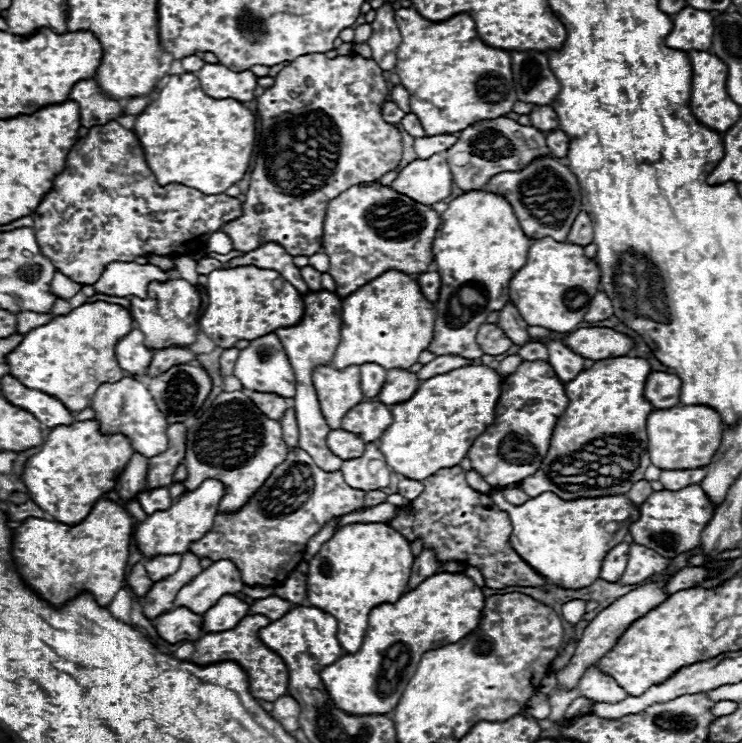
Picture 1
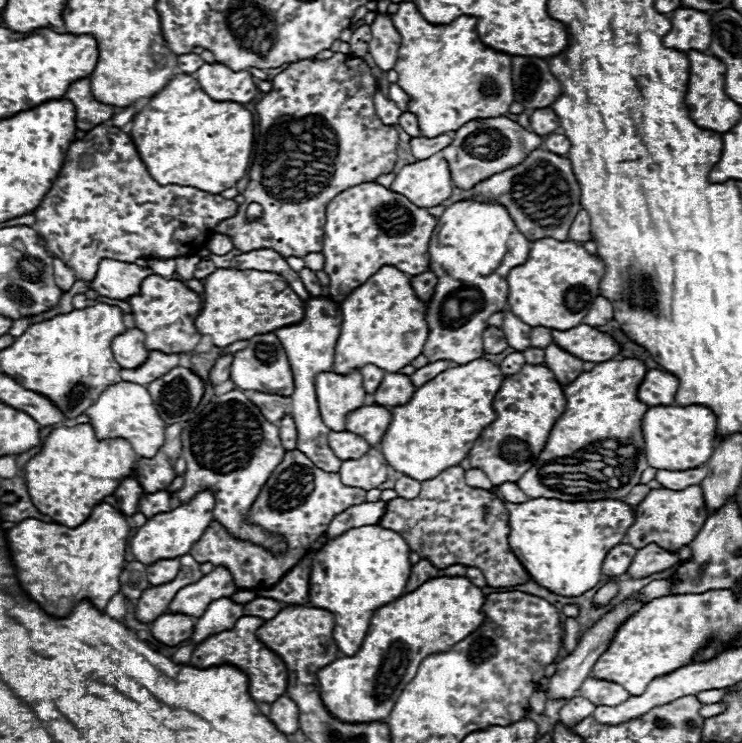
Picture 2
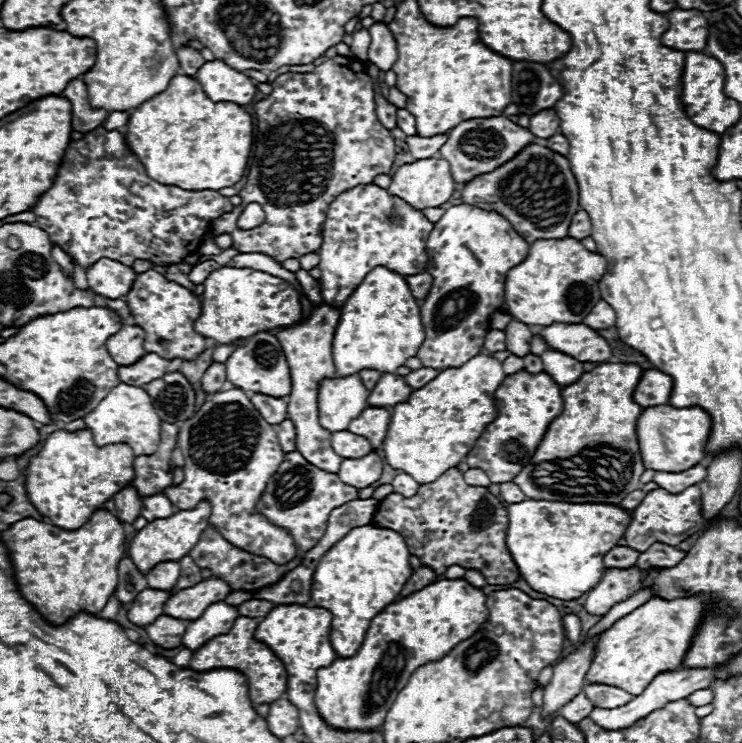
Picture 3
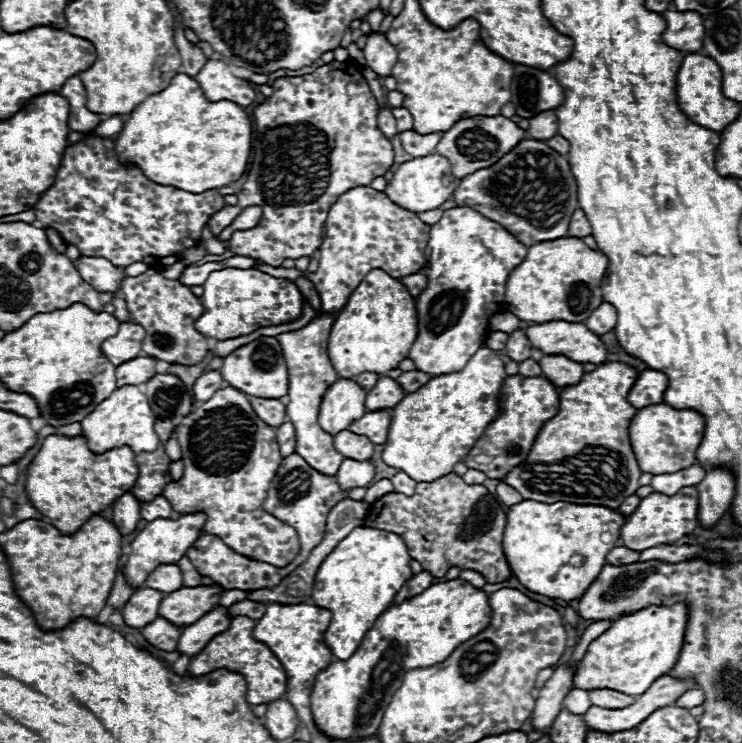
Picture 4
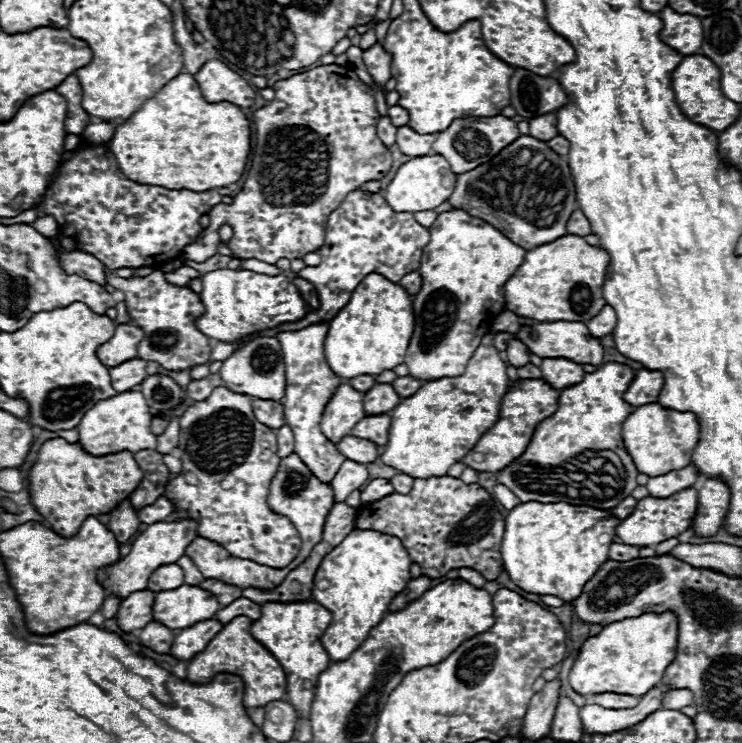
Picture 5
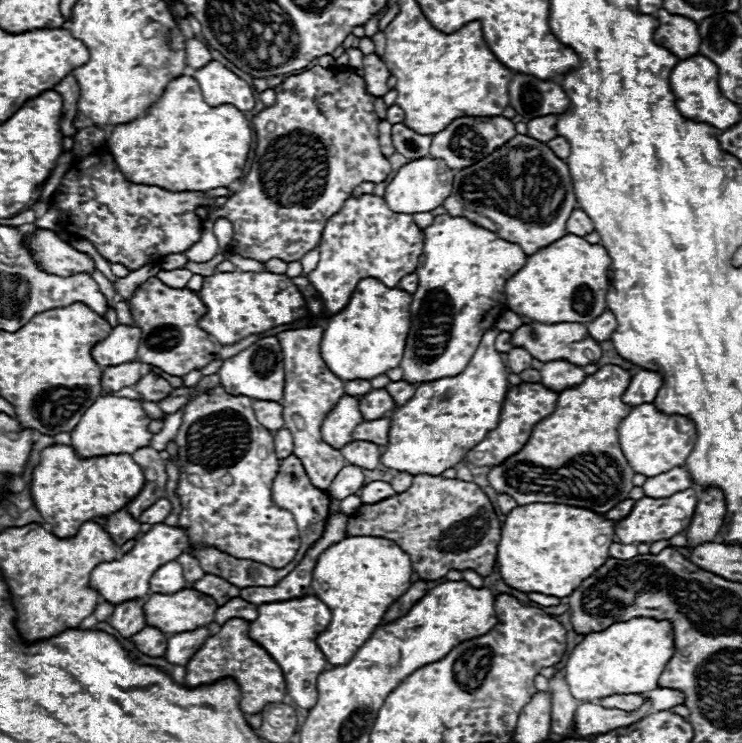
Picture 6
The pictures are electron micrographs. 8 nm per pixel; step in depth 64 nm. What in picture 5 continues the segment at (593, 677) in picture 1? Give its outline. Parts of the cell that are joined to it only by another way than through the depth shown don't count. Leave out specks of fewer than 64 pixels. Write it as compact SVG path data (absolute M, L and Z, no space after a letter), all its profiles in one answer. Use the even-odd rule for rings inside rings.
M602 692L602 694L592 694L590 700L602 708L634 708L638 704L636 696L628 694L616 694L616 692Z

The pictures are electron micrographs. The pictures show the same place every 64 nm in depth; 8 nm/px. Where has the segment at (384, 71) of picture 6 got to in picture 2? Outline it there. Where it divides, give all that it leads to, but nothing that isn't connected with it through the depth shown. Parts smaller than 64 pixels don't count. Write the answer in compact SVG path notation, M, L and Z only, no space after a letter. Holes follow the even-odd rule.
M388 12L376 14L376 20L370 24L372 40L368 42L368 52L374 58L380 70L392 70L396 64L398 48L400 48L400 34L392 24L392 16Z

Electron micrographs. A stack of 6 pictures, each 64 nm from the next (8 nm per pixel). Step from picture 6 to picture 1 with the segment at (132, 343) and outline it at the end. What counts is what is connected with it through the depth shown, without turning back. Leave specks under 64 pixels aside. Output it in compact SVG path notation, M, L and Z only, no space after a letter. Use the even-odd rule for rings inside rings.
M140 330L128 332L124 338L116 344L116 360L122 370L130 374L148 374L148 366L152 360L152 350L144 346L144 334Z

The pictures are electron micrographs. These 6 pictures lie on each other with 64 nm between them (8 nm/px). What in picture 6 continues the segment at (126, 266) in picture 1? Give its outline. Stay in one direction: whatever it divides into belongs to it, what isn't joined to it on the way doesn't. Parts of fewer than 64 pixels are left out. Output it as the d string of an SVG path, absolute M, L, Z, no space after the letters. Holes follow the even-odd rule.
M36 230L34 236L28 240L28 246L36 262L46 272L54 272L58 276L72 276L82 272L92 274L96 268L94 260L88 254L74 250L50 230Z

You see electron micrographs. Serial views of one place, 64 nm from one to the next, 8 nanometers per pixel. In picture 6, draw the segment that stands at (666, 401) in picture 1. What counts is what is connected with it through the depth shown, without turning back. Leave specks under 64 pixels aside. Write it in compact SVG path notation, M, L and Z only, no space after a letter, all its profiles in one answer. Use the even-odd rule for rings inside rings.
M640 370L638 374L632 376L630 386L622 394L622 400L630 406L638 406L638 404L644 404L644 402L654 402L660 388L662 388L662 376L658 372Z

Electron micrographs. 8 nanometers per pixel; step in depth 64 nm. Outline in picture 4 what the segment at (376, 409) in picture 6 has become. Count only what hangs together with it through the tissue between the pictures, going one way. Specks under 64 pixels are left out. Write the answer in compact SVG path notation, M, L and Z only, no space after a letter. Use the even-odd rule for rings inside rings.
M380 376L380 380L376 382L376 386L372 390L368 390L368 394L366 394L366 408L368 410L394 408L404 396L406 396L406 392L398 384L396 378Z

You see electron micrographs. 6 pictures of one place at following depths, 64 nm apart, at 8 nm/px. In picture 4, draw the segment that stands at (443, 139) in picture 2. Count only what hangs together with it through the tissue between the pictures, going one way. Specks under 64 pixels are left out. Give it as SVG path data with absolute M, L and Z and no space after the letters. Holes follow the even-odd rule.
M414 130L400 134L402 148L414 158L422 158L422 156L434 154L436 144L440 142L440 138L442 138L442 134L426 134L426 136L422 136L422 134L414 132Z

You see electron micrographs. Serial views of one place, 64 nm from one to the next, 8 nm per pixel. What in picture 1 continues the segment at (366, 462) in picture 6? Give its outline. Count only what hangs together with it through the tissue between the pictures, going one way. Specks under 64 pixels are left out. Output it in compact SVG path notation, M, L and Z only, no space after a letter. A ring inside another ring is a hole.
M342 428L330 430L328 438L326 438L326 444L342 460L358 458L358 456L362 456L362 452L366 448L366 444L364 444L364 440L360 436L352 434L352 432L346 432Z

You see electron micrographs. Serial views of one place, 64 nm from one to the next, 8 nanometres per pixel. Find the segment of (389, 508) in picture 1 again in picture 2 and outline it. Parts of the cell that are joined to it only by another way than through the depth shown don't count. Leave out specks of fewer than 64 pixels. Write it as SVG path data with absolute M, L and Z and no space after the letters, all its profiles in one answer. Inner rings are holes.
M378 500L378 502L364 502L358 506L350 506L348 510L344 510L342 514L338 514L330 526L328 526L328 538L336 538L342 532L356 528L356 526L366 526L366 524L378 524L382 520L386 512L386 502Z

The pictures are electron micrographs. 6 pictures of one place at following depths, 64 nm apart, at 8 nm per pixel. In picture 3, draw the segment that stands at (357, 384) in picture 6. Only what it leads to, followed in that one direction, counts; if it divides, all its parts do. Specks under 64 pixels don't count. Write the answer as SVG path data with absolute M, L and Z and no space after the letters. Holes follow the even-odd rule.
M366 368L366 370L362 370L360 372L360 378L362 378L362 384L368 388L368 390L372 390L374 386L376 386L376 382L380 380L380 372L378 370L370 370L370 368Z

